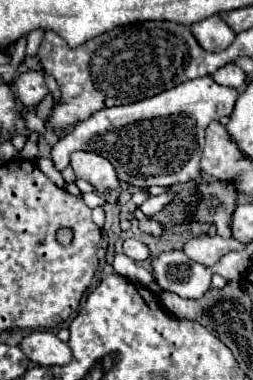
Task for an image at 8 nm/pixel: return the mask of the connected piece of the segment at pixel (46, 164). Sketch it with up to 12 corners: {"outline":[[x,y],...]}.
{"outline":[[38,159],[36,165],[42,169],[54,185],[60,189],[66,185],[62,175],[56,171],[50,159]]}

